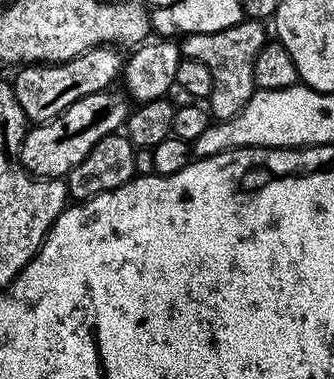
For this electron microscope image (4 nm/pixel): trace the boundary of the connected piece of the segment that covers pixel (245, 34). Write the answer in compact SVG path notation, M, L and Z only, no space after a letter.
M243 19L234 28L223 29L216 33L196 33L185 36L180 43L180 51L185 58L195 59L208 65L212 73L212 93L208 100L208 110L215 120L221 121L236 117L244 105L253 97L254 66L260 49L268 42L268 31L257 19Z

